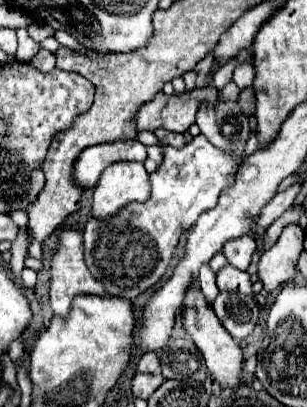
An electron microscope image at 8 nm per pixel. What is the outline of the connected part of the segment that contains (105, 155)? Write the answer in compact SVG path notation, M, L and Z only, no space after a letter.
M138 139L128 141L114 141L114 143L102 143L96 147L84 149L84 153L78 157L74 165L74 177L82 187L94 187L100 173L116 163L116 161L144 161L146 159L146 145L142 145Z

